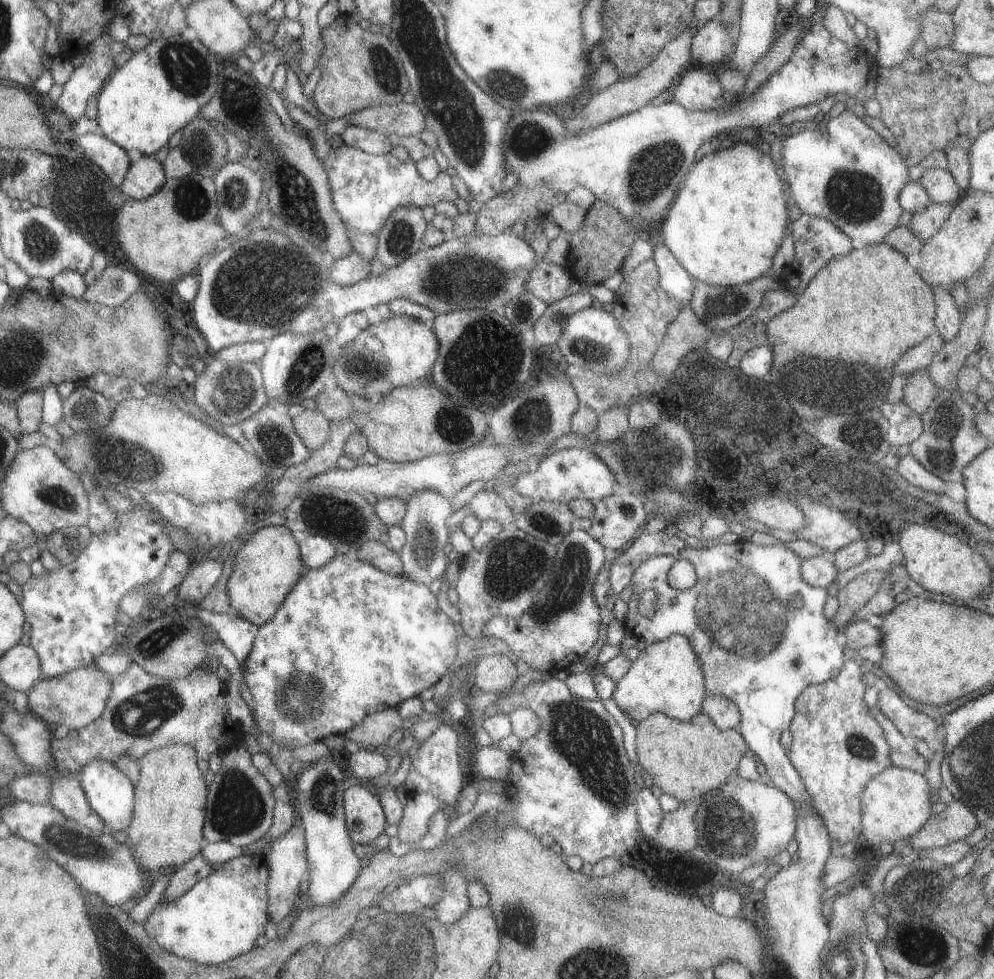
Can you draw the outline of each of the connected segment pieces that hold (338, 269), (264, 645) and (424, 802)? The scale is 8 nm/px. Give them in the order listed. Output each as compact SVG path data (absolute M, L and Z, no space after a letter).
M348 253L341 259L330 261L329 277L335 285L350 286L370 274L370 261L363 259L358 253Z
M336 555L328 564L320 568L305 569L295 587L286 595L276 614L268 622L259 626L252 650L241 666L243 681L252 694L253 718L256 718L257 728L262 734L270 736L274 743L294 750L311 742L323 741L330 734L343 735L369 714L397 708L405 700L419 696L423 690L436 684L448 670L453 668L458 652L456 647L458 632L455 625L456 623L438 607L436 595L428 585L414 582L404 575L396 576L382 572L371 564L359 561L355 555Z
M414 793L403 805L397 835L403 842L418 840L427 834L430 816L441 808L441 798L434 793Z

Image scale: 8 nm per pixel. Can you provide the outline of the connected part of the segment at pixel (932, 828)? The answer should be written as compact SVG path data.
M956 797L940 813L933 813L918 832L909 836L909 847L918 851L943 847L966 839L978 826L977 816L961 797Z

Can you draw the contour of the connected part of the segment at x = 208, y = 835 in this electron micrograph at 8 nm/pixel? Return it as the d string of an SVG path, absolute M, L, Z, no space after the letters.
M242 739L221 757L222 766L215 772L214 780L207 788L203 838L206 842L226 841L244 849L270 830L276 808L274 789L253 765L252 755L246 750Z

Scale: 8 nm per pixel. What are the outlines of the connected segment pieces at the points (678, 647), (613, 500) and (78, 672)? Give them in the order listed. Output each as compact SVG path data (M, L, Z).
M670 635L667 639L647 645L646 649L641 650L628 672L616 683L612 698L618 708L636 724L654 713L687 721L702 712L716 728L723 731L736 729L741 721L738 707L729 698L707 694L705 678L695 650L691 647L689 638L682 635Z
M621 491L594 502L592 526L587 533L604 548L624 550L643 531L648 515L639 494Z
M92 665L69 670L59 677L40 679L27 690L28 710L47 722L52 728L65 724L77 729L96 720L104 710L111 693L112 678Z

